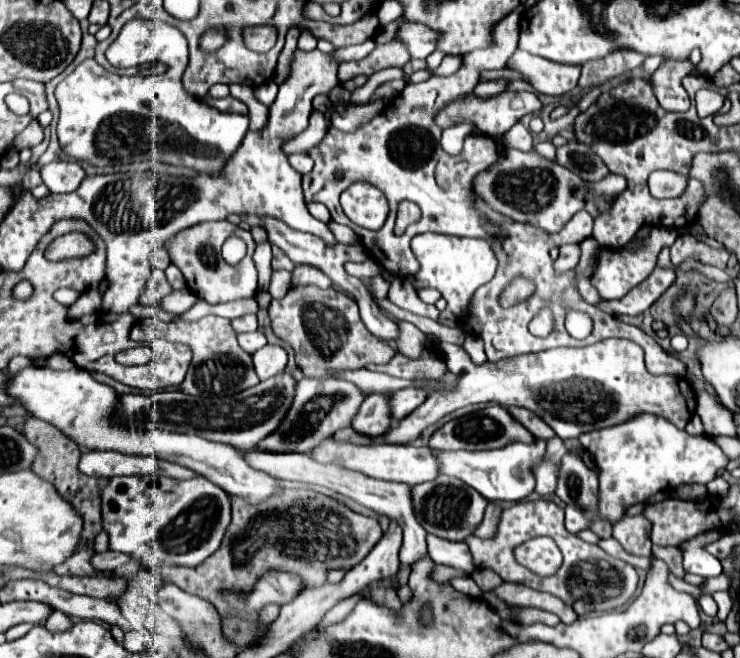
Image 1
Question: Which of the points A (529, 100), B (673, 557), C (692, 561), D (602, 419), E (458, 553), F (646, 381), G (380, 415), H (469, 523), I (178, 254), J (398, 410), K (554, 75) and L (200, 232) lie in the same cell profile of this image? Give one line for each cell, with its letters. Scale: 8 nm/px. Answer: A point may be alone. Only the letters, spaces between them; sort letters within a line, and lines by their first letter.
A
B
C
D F
E
G
H
I L
J
K

